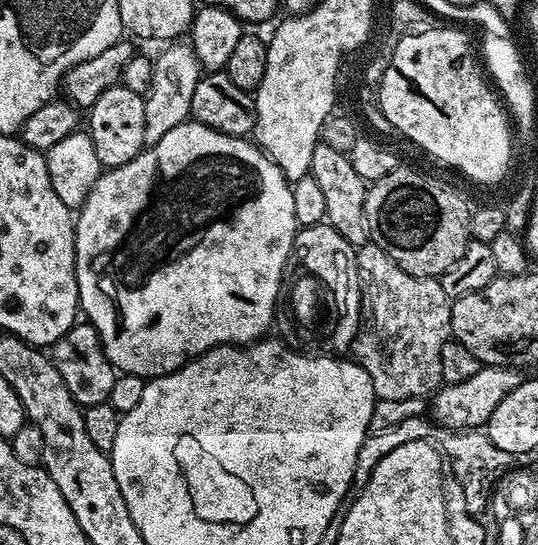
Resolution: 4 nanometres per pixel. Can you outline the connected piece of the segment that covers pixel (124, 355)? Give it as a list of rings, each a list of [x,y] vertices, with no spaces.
[[[192,119],[171,127],[163,139],[141,150],[141,153],[117,169],[102,172],[101,178],[91,187],[91,195],[75,217],[75,267],[79,287],[79,309],[87,316],[88,324],[95,327],[107,359],[114,370],[139,375],[146,379],[174,373],[180,365],[220,345],[247,345],[266,336],[265,328],[275,321],[277,298],[281,296],[281,282],[290,253],[294,252],[293,240],[299,228],[295,219],[295,203],[291,199],[292,184],[283,171],[267,154],[257,148],[252,140],[223,135]]]

